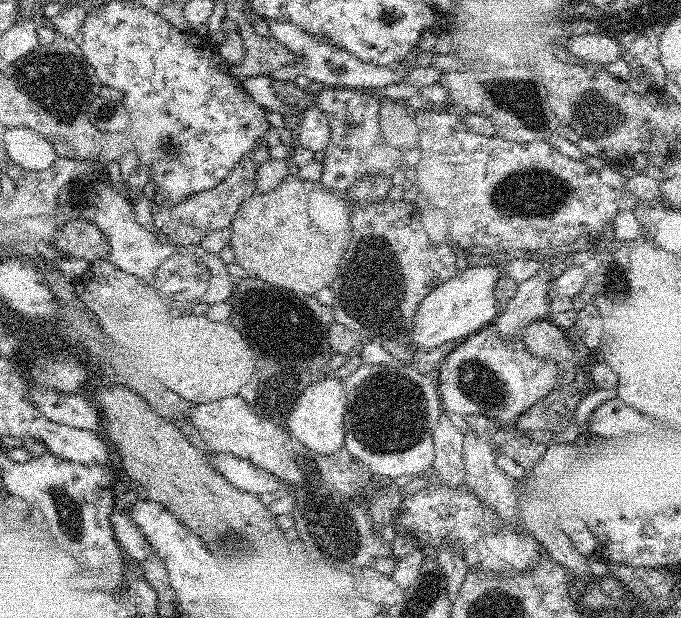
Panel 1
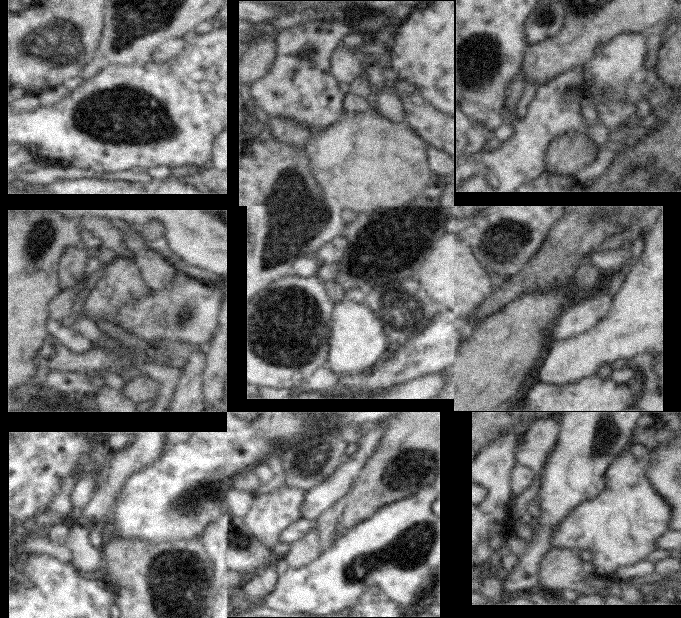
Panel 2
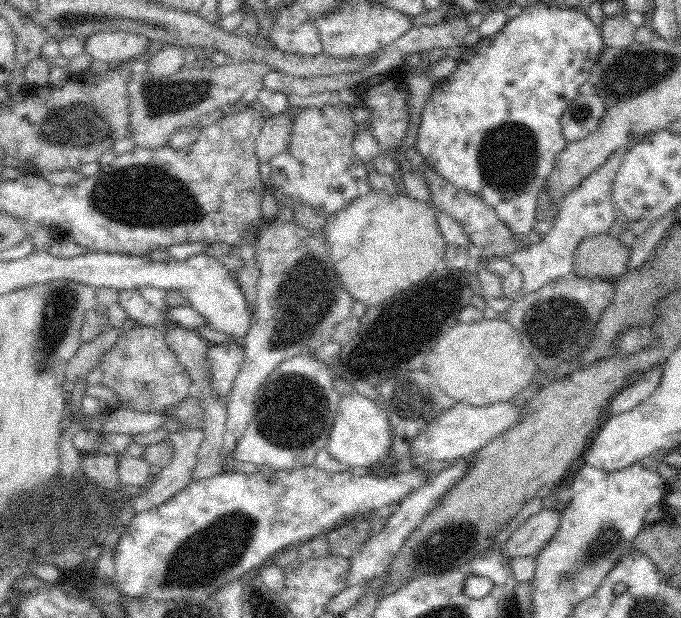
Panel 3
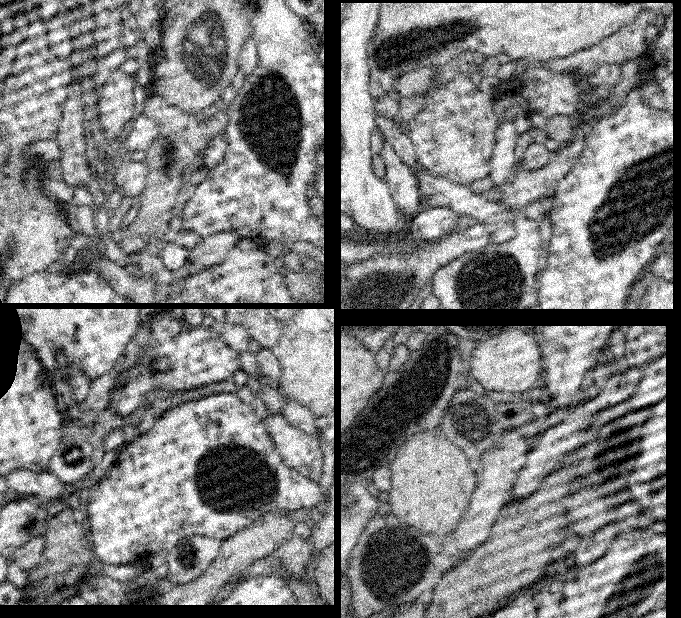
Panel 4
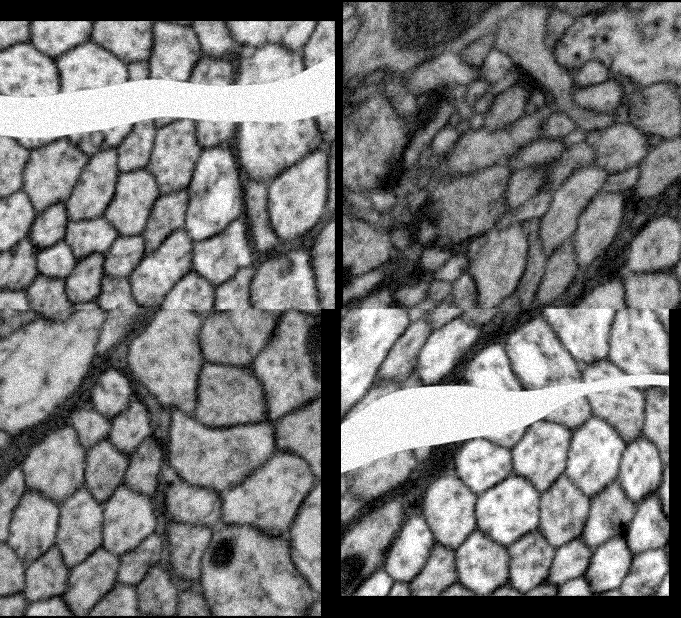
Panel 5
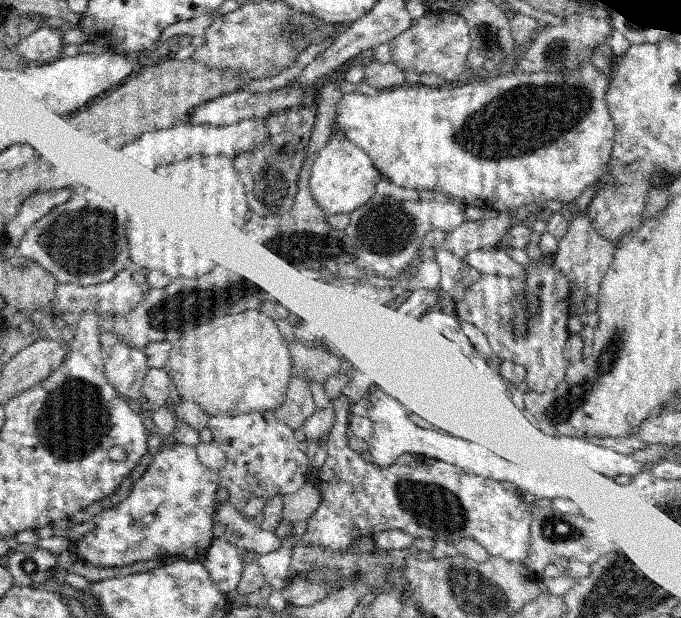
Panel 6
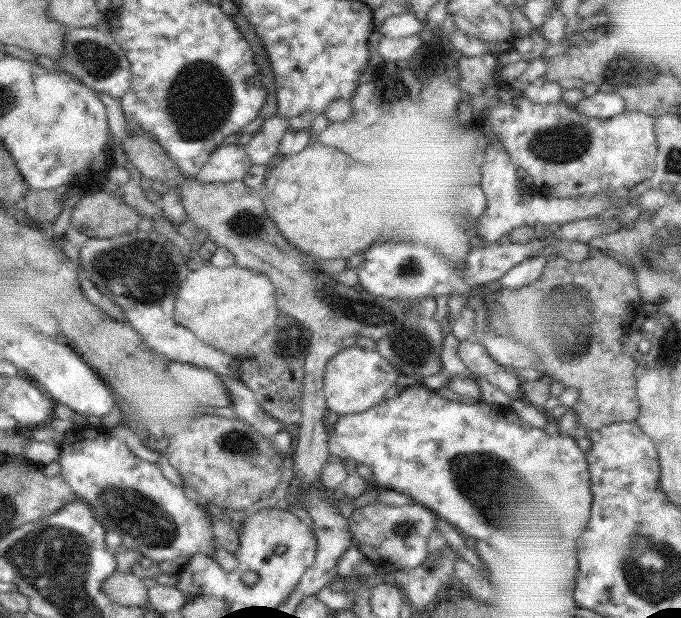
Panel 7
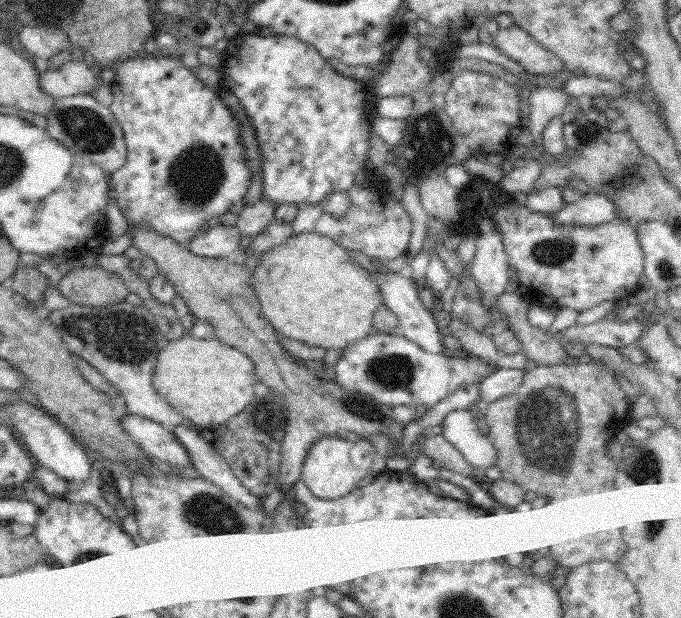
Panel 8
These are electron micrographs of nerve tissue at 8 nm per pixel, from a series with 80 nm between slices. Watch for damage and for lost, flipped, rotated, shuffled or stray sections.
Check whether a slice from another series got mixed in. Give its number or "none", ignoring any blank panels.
5

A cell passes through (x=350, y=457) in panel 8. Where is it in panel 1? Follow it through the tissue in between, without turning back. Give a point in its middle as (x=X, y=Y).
(x=318, y=420)

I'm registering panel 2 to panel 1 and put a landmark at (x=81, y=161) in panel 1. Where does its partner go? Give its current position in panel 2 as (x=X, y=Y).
(x=568, y=66)

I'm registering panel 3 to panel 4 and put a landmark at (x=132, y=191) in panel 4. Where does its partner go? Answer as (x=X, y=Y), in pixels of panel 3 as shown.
(x=215, y=61)

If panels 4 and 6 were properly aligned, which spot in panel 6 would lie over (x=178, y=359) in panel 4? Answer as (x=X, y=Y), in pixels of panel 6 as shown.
(x=163, y=511)

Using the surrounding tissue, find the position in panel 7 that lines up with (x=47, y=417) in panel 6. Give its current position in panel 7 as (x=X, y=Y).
(x=173, y=95)

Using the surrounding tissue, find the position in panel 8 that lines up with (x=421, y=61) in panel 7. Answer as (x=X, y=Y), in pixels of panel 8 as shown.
(x=418, y=147)

